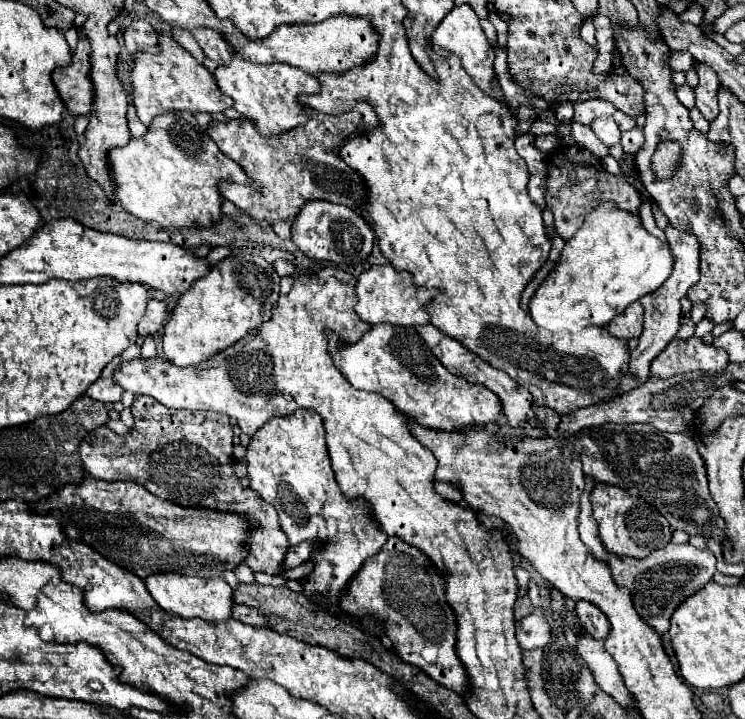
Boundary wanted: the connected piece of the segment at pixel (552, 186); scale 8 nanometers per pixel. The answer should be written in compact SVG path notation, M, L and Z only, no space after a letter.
M560 144L548 160L546 168L546 206L554 214L554 226L562 240L570 240L582 226L584 216L604 200L614 200L614 204L626 212L640 212L642 198L634 186L624 178L618 178L606 170L602 160L578 144Z

